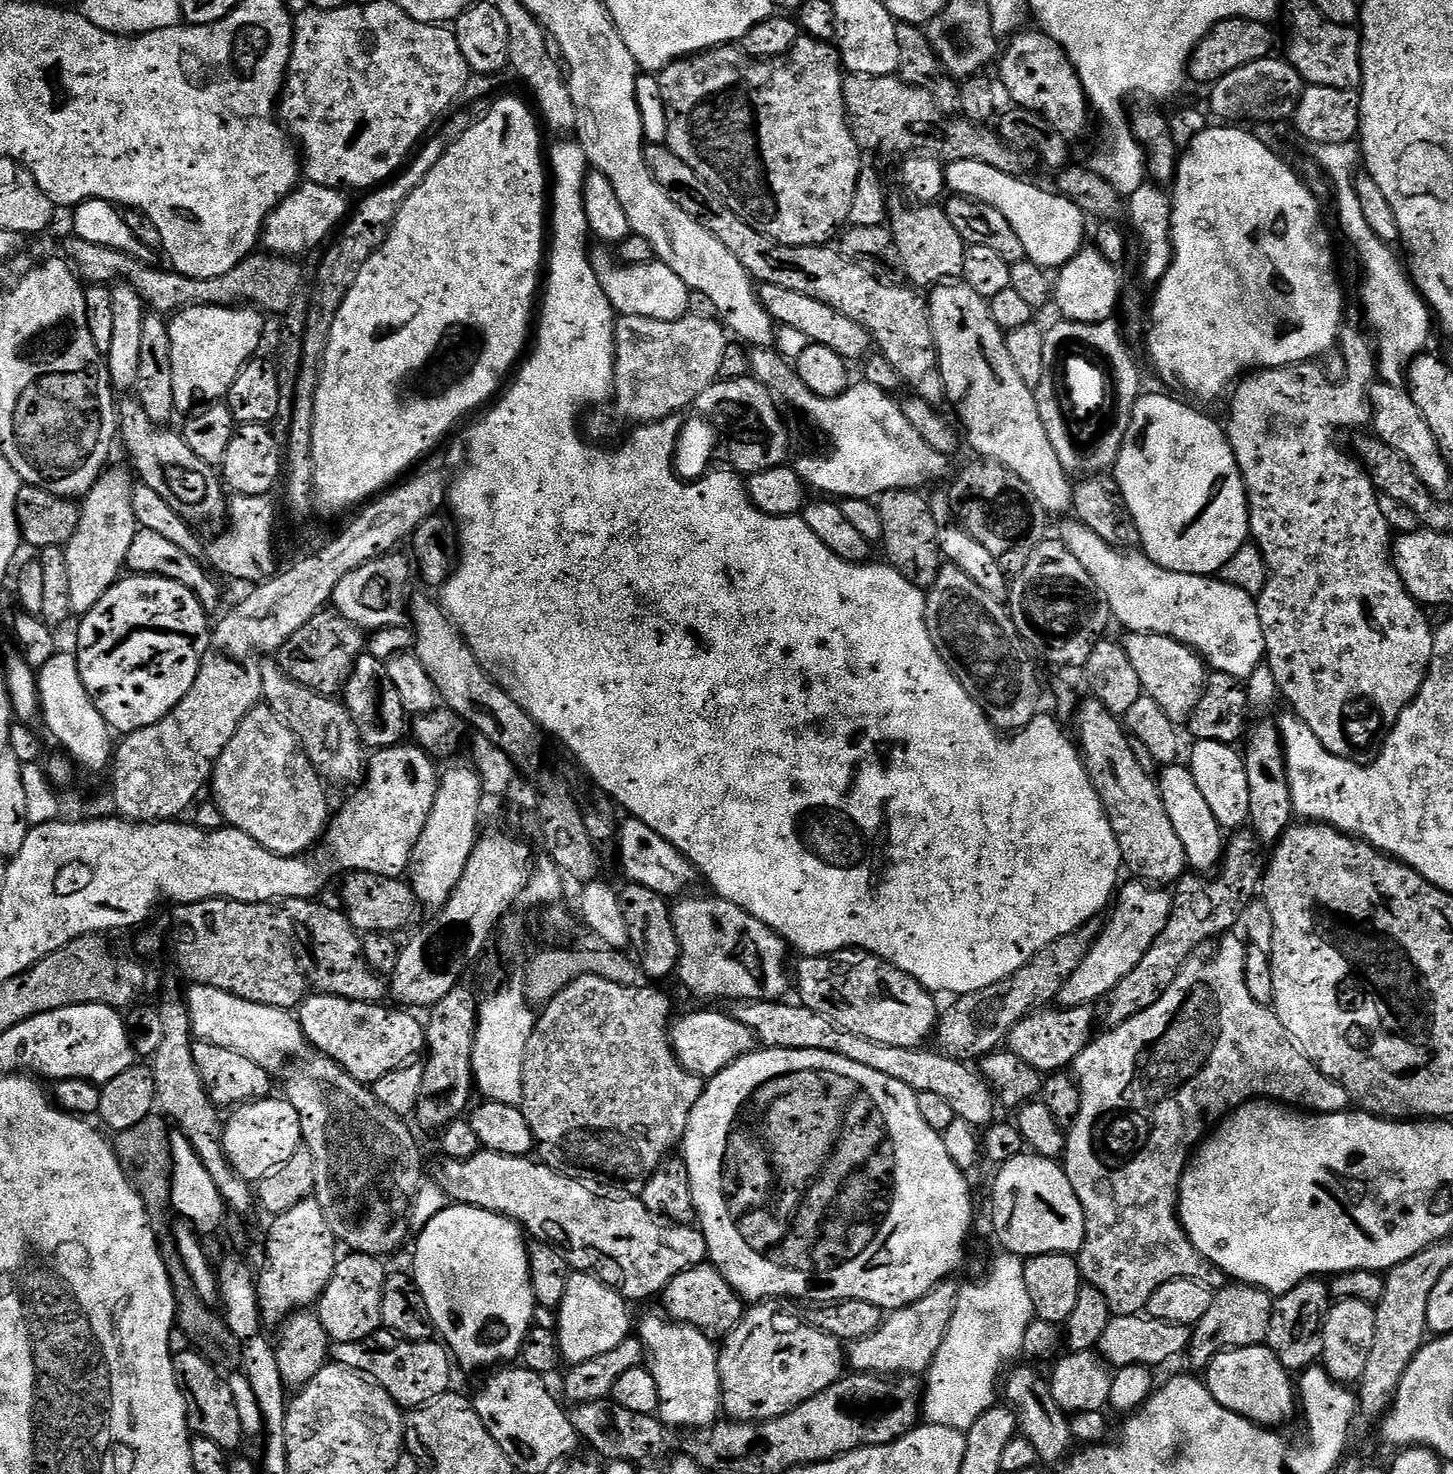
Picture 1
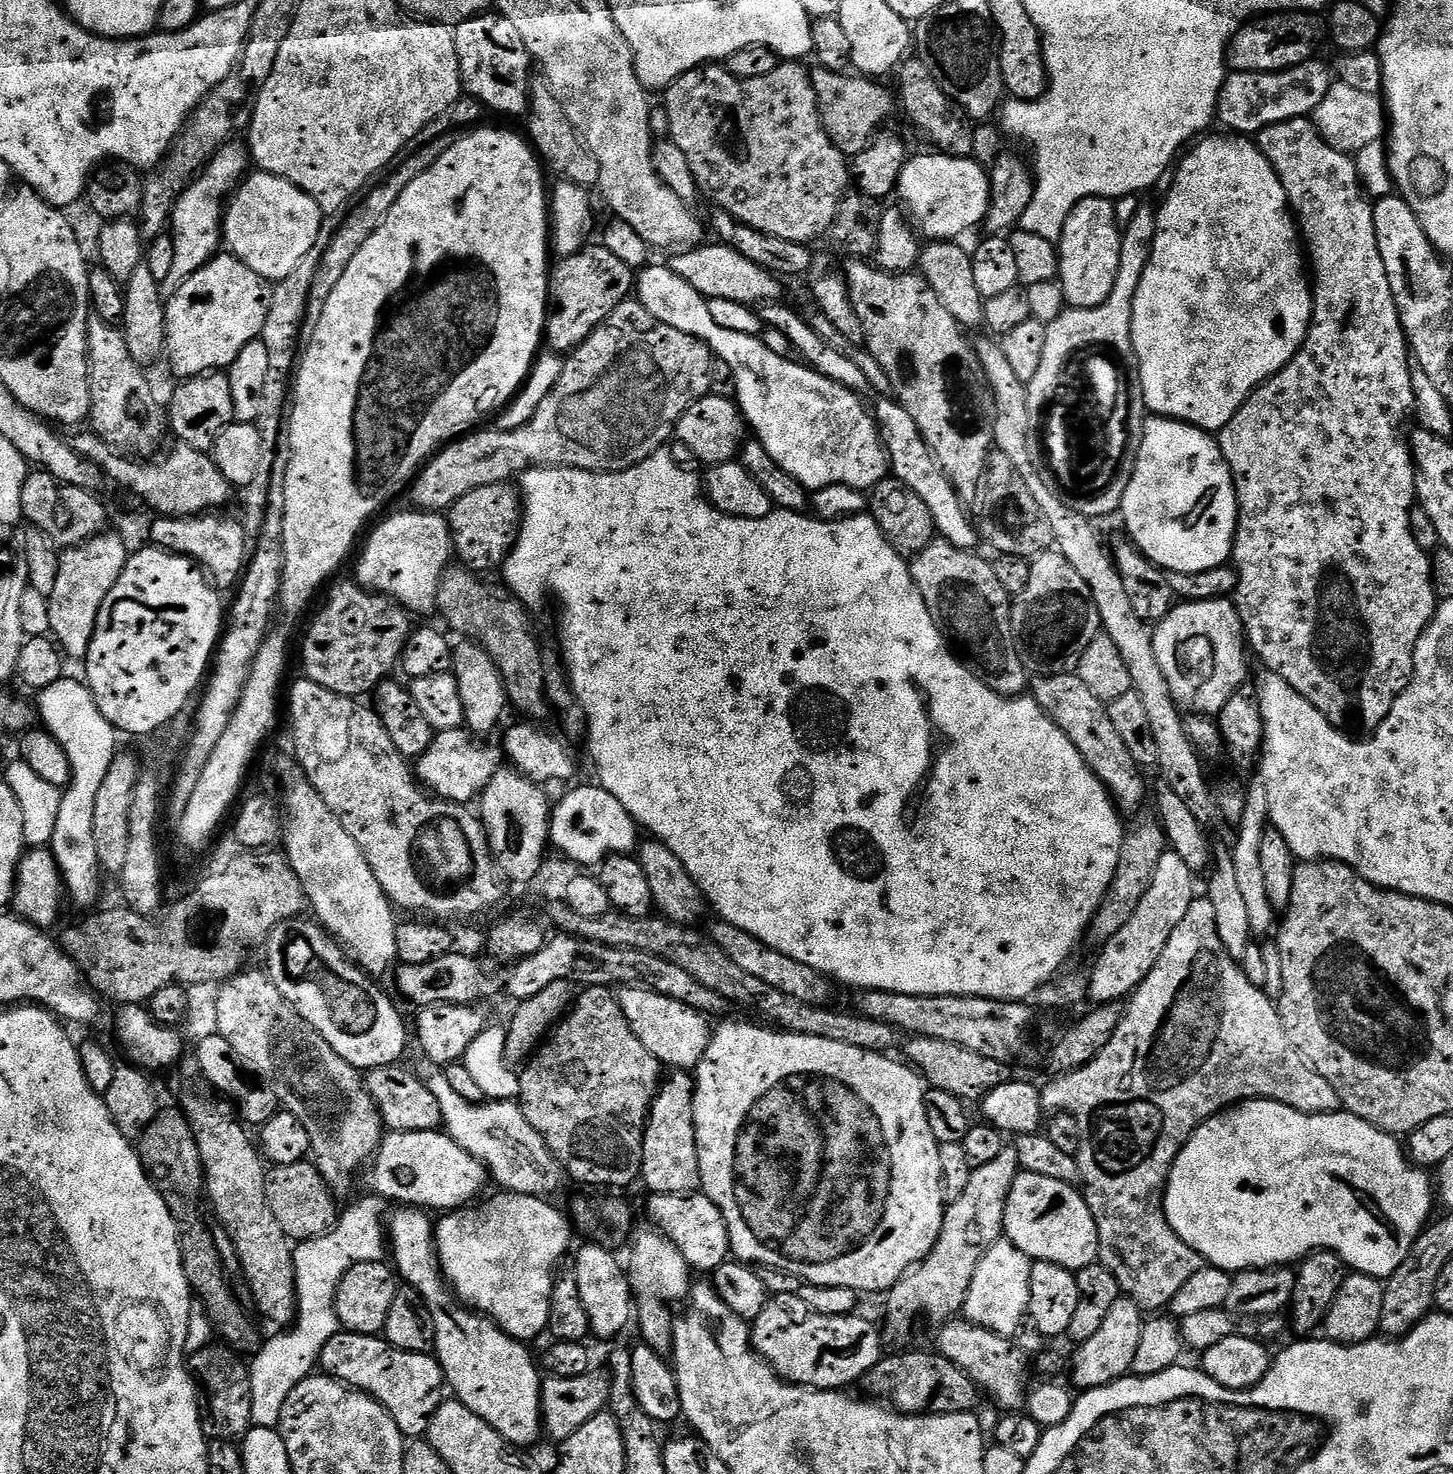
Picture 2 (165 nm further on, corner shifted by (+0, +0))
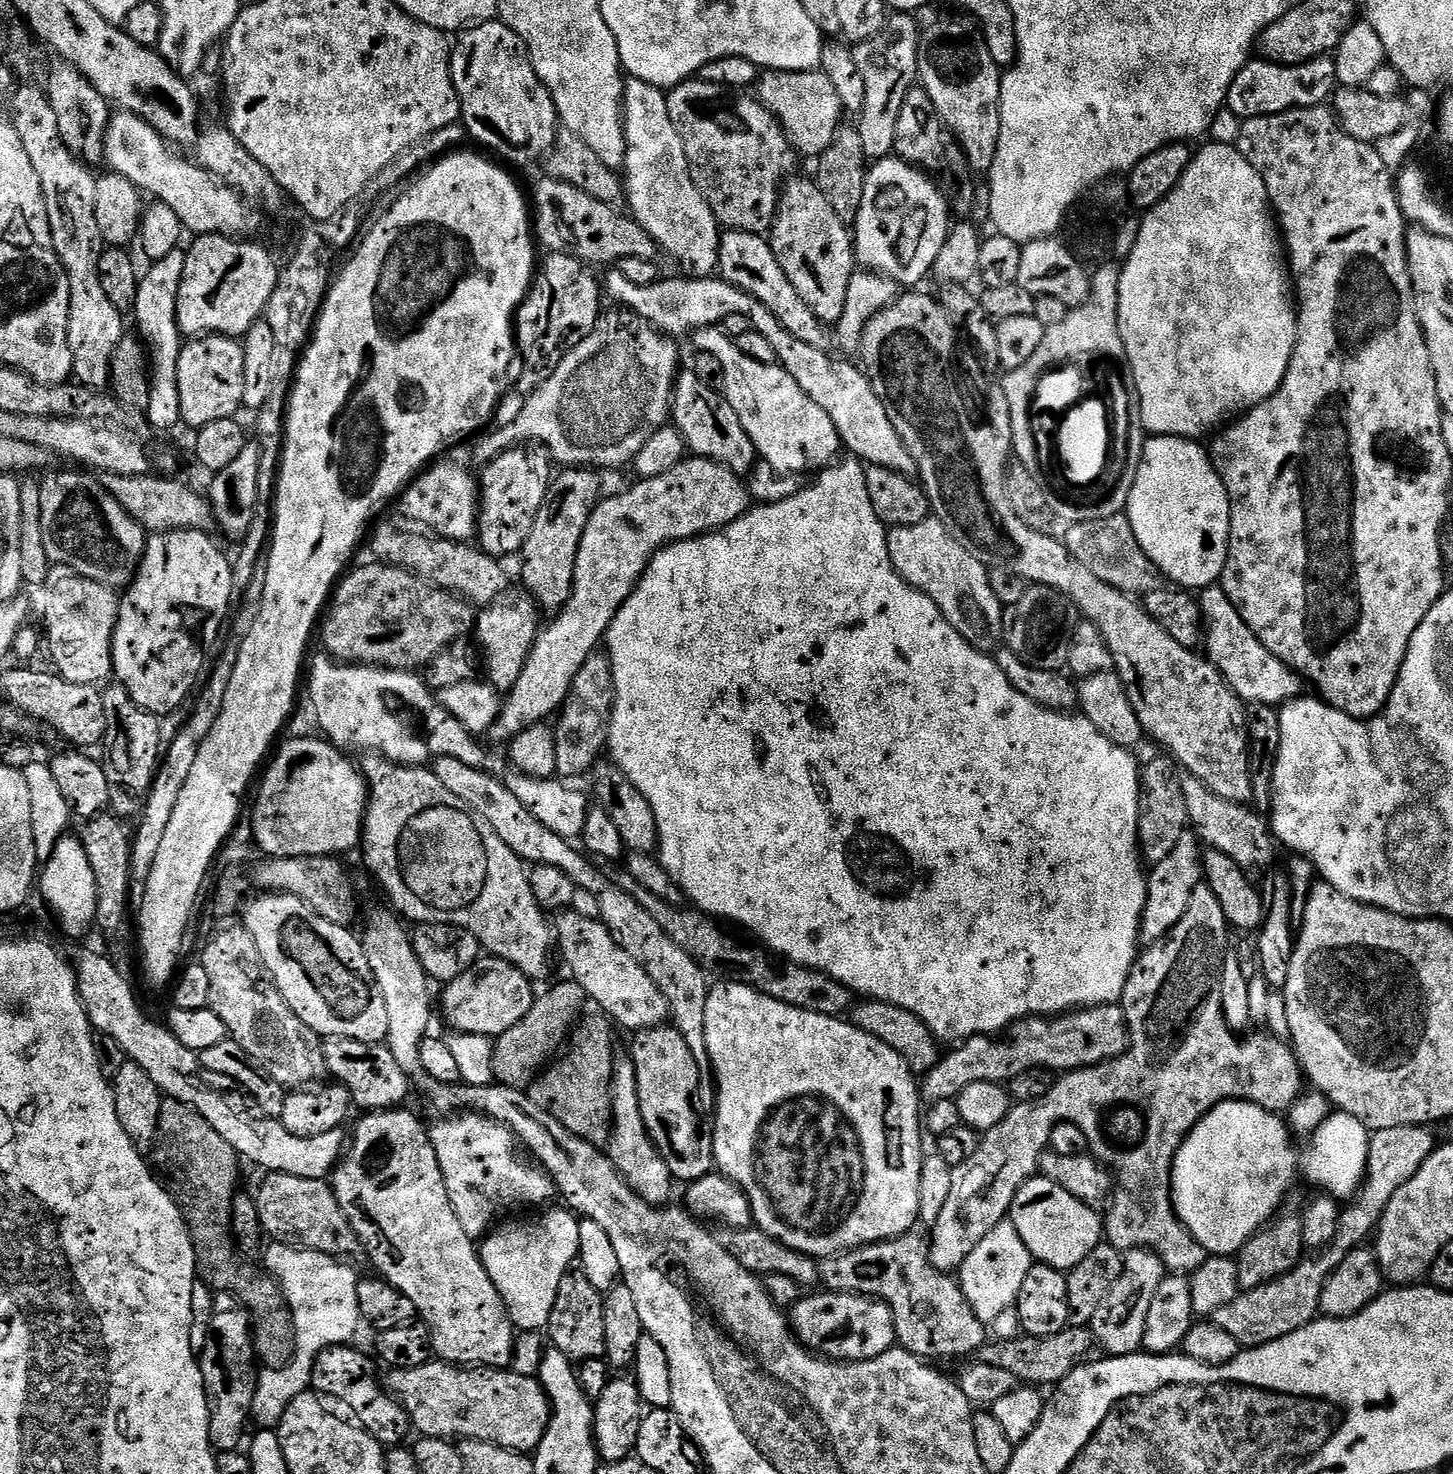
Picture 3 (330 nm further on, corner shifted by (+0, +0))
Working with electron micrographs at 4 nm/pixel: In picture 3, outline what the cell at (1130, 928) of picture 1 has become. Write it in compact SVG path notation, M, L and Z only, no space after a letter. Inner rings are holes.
M1189 830L1178 838L1178 846L1162 862L1158 862L1147 873L1148 902L1144 907L1144 917L1140 923L1140 944L1151 946L1159 944L1165 936L1178 926L1190 906L1194 890L1202 883L1202 844L1195 831Z

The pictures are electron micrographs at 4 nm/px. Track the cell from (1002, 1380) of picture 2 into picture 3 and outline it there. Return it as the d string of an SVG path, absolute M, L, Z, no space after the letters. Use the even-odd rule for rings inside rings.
M916 1235L880 1240L864 1248L855 1248L852 1252L841 1252L838 1256L821 1259L819 1266L823 1287L829 1292L854 1292L883 1300L892 1311L899 1347L913 1352L915 1356L932 1358L928 1356L944 1356L947 1352L952 1356L979 1353L989 1339L989 1329L980 1321L978 1314L974 1314L970 1302L966 1302L966 1294L959 1283L949 1273L940 1272L934 1267L928 1256L929 1241Z

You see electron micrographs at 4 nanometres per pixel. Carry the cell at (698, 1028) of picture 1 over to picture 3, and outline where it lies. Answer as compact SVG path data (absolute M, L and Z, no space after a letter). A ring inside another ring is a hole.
M564 910L554 920L554 932L558 937L558 952L568 963L571 979L587 994L589 1001L597 1004L599 1011L613 1025L629 1028L632 1034L648 1028L661 1027L669 1019L666 994L654 986L654 978L614 942L610 930L599 919L582 917L573 910Z

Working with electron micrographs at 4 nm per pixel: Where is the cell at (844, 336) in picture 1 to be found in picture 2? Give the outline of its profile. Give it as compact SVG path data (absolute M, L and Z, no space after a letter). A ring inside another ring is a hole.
M704 242L699 246L688 246L677 251L673 255L676 257L670 260L670 267L674 270L674 274L690 282L690 286L694 286L694 290L698 290L698 294L702 294L707 301L725 299L749 306L763 306L781 299L781 281L773 273L750 262L750 258L742 258L742 254L738 254L738 250L730 247L729 244L715 243Z

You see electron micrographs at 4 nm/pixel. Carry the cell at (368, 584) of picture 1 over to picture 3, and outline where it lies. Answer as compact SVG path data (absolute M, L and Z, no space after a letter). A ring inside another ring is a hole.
M439 464L432 466L437 468L429 467L423 474L417 475L405 487L398 500L400 508L410 519L425 524L420 526L437 536L443 536L445 540L471 541L477 535L480 523L480 490L477 477L472 477L466 469L459 468L456 464Z

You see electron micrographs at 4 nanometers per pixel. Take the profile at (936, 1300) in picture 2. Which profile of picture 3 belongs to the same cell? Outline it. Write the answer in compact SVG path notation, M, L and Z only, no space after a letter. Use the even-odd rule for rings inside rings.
M1200 883L1194 890L1194 894L1190 898L1190 906L1186 910L1186 914L1178 922L1178 926L1174 926L1174 930L1170 930L1170 934L1165 936L1159 944L1153 944L1147 950L1141 951L1136 963L1132 966L1132 972L1128 975L1128 981L1124 987L1122 997L1122 1007L1128 1023L1128 1049L1117 1060L1107 1060L1106 1063L1099 1064L1093 1068L1079 1068L1076 1072L1061 1075L1053 1083L1051 1090L1040 1100L1035 1100L1033 1104L1013 1103L1012 1109L1008 1112L1006 1118L998 1126L994 1126L994 1130L983 1133L978 1146L978 1154L974 1154L974 1158L969 1158L967 1162L962 1162L962 1166L952 1169L950 1198L947 1200L945 1208L942 1209L942 1214L938 1214L938 1222L931 1225L930 1228L932 1236L930 1235L928 1256L938 1271L952 1274L959 1270L966 1262L966 1258L970 1258L970 1254L974 1251L974 1246L978 1246L978 1242L982 1242L982 1238L986 1238L986 1234L990 1234L990 1230L994 1230L994 1226L1002 1223L1011 1213L1012 1203L1016 1197L1018 1187L1016 1172L1024 1172L1028 1168L1028 1124L1051 1126L1062 1122L1070 1122L1074 1126L1078 1126L1078 1130L1082 1130L1082 1134L1086 1134L1089 1153L1095 1156L1105 1168L1109 1169L1114 1177L1112 1199L1107 1205L1106 1215L1102 1220L1102 1232L1107 1243L1113 1244L1118 1251L1123 1253L1133 1252L1139 1248L1150 1250L1154 1254L1158 1254L1158 1258L1162 1258L1164 1267L1169 1273L1178 1276L1191 1277L1192 1273L1198 1270L1198 1266L1202 1266L1202 1262L1208 1260L1209 1252L1192 1237L1190 1230L1178 1218L1176 1205L1172 1202L1172 1167L1176 1161L1178 1150L1184 1145L1184 1139L1190 1135L1194 1130L1194 1126L1208 1111L1222 1102L1227 1100L1249 1100L1251 1104L1262 1106L1268 1112L1284 1114L1300 1099L1306 1088L1306 1077L1302 1061L1285 1041L1276 1039L1271 1034L1263 1034L1264 1036L1249 1035L1247 1037L1249 1040L1243 1044L1240 1041L1243 1039L1229 1028L1222 1006L1222 970L1224 969L1224 960L1230 954L1228 935L1230 935L1228 919L1226 914L1222 914L1222 905L1219 904L1218 897L1214 895L1214 890L1210 890L1208 884Z

